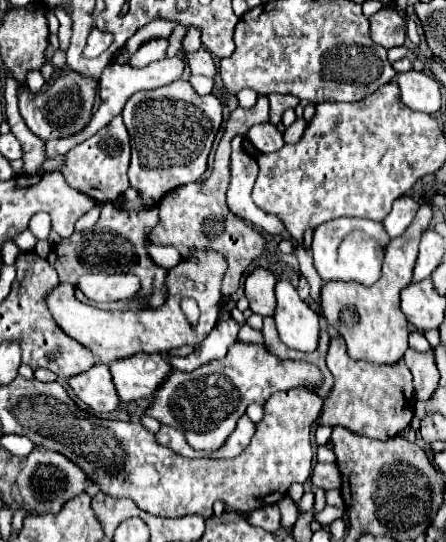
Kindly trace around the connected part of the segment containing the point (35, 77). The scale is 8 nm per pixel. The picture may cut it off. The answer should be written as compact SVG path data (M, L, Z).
M31 70L26 76L26 84L32 93L41 91L45 80L40 71Z

